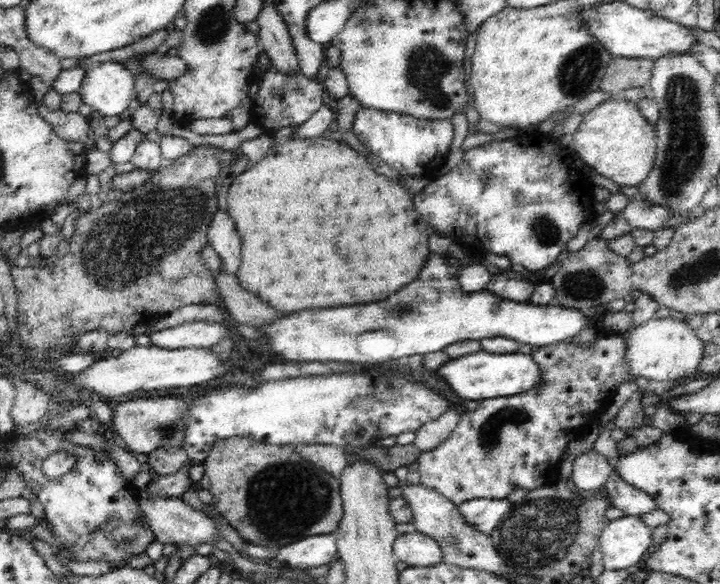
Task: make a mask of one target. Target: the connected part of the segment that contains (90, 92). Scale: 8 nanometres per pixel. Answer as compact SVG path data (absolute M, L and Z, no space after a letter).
M120 62L100 63L86 71L80 94L82 103L88 104L104 117L124 117L128 105L136 97L135 76Z

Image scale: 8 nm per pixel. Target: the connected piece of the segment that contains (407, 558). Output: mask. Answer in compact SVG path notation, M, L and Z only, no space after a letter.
M413 530L409 534L399 535L395 539L393 550L397 561L406 563L408 567L435 566L443 563L443 548L439 542L435 538L421 534L421 532L416 530Z

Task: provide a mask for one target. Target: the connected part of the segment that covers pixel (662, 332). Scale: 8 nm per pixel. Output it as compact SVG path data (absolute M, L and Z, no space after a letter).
M652 316L638 326L630 326L629 330L621 335L623 338L623 368L627 376L644 376L650 380L669 380L674 381L678 378L689 378L699 375L700 360L704 354L704 341L692 331L692 328L684 321L672 319L671 317L656 318Z

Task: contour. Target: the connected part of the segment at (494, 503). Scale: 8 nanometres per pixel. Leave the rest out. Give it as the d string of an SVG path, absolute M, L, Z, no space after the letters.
M477 498L457 505L463 517L474 529L490 535L512 508L508 499Z

